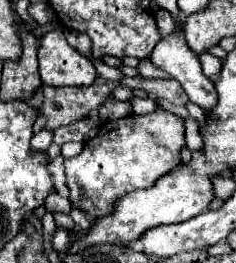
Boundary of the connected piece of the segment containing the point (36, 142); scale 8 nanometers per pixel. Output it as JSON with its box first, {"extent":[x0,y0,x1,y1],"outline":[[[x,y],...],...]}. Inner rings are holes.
{"extent":[32,131,52,153],"outline":[[[38,131],[34,137],[32,137],[32,151],[34,153],[44,153],[48,149],[48,145],[52,143],[52,131]]]}

